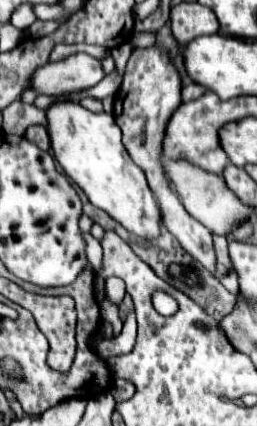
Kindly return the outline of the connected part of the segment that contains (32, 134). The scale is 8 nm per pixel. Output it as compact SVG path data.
M29 126L27 132L25 132L25 138L29 142L35 142L41 150L49 150L51 144L49 144L49 134L45 130L45 126Z

